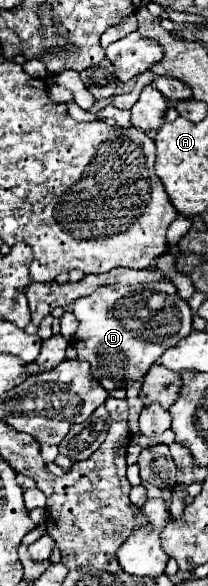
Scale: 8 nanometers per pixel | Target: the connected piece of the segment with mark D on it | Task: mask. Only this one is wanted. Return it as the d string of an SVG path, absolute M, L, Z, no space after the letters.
M170 280L118 288L102 286L94 294L78 298L72 312L80 324L72 340L78 360L90 362L90 374L108 392L142 380L166 348L192 332L192 308L178 296Z

